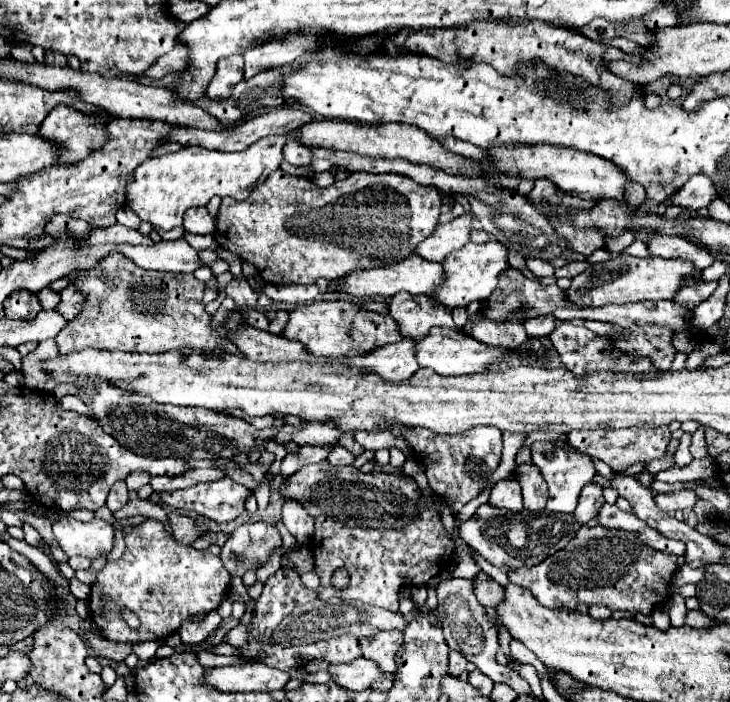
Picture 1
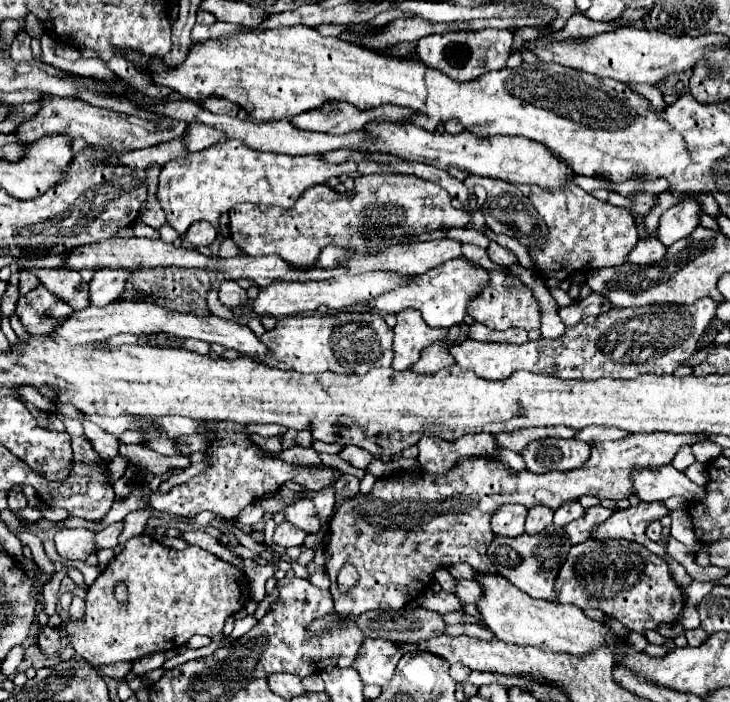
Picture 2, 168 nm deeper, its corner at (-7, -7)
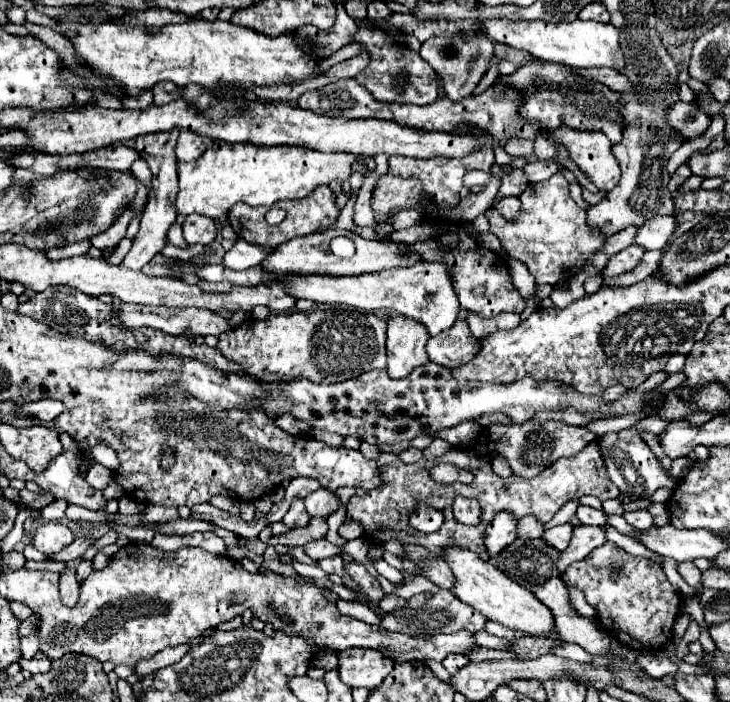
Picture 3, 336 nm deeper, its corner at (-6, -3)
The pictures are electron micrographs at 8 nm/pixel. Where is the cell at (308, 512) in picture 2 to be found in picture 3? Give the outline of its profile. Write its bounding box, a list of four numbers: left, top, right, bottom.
[304,488,338,518]

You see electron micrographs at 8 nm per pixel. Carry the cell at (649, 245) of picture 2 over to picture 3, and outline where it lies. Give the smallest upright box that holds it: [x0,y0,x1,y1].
[602,244,644,278]

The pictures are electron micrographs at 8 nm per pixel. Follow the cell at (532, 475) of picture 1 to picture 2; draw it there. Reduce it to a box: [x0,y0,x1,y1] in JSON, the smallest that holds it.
[525,506,553,534]

